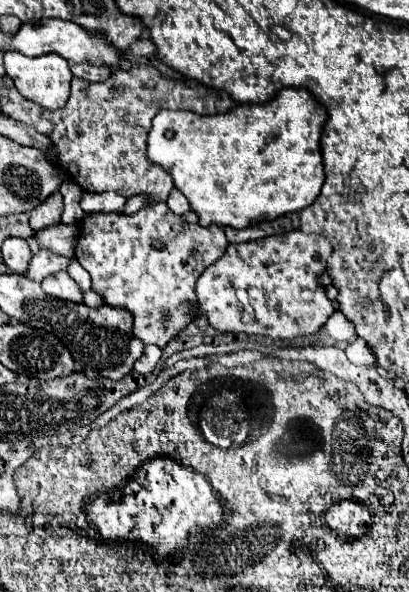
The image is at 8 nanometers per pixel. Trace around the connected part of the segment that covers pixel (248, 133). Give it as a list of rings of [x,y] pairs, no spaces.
[[[282,89],[268,103],[236,105],[222,115],[194,115],[192,111],[162,109],[152,121],[146,155],[154,165],[160,165],[172,175],[174,187],[188,199],[200,225],[208,227],[216,223],[244,229],[286,213],[302,211],[316,201],[324,183],[320,151],[324,121],[324,109],[314,105],[314,99],[306,89]]]

